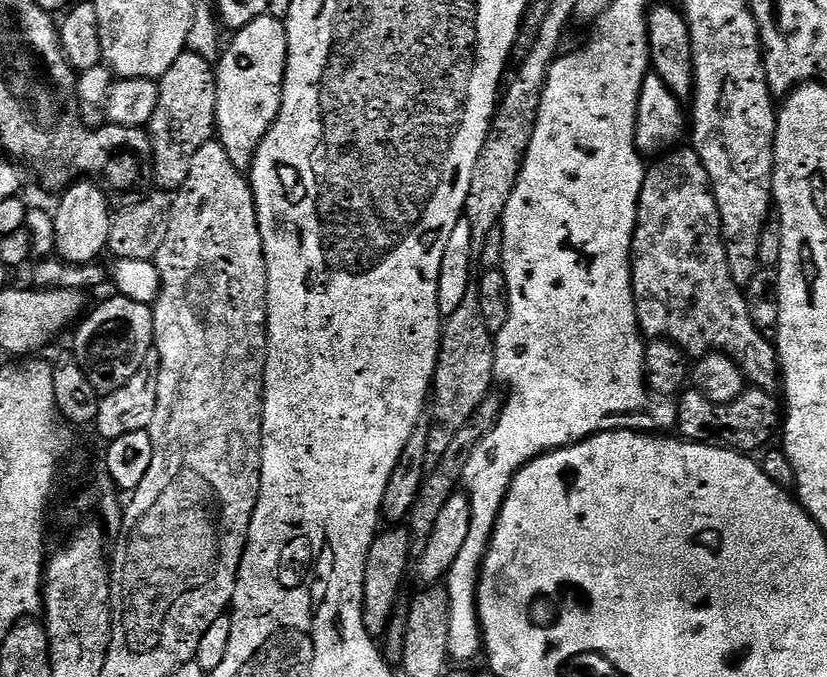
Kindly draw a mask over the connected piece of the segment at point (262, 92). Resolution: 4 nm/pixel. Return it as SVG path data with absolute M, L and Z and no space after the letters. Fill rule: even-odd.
M265 14L233 36L232 45L223 49L216 68L216 136L226 154L230 154L230 162L238 169L248 170L262 138L280 113L288 65L288 30L285 21Z

